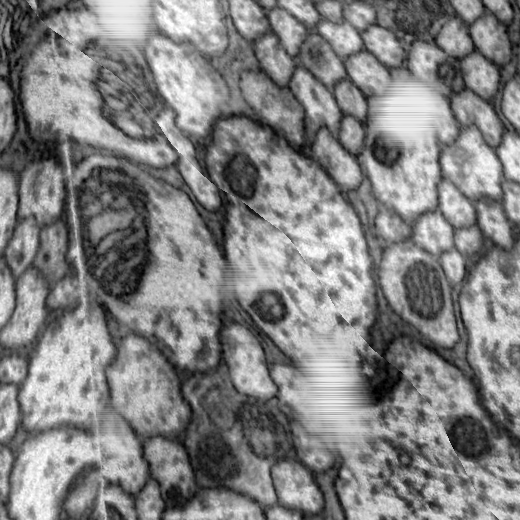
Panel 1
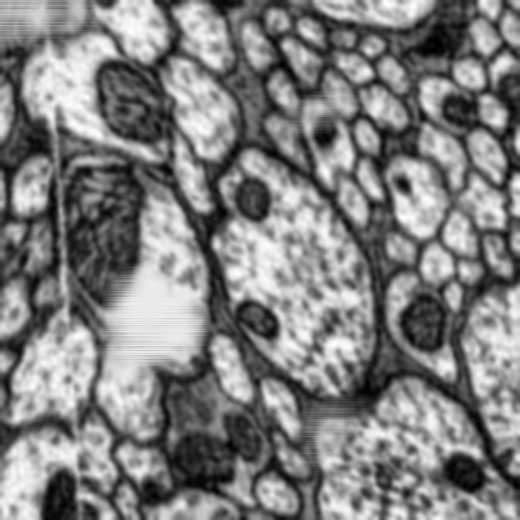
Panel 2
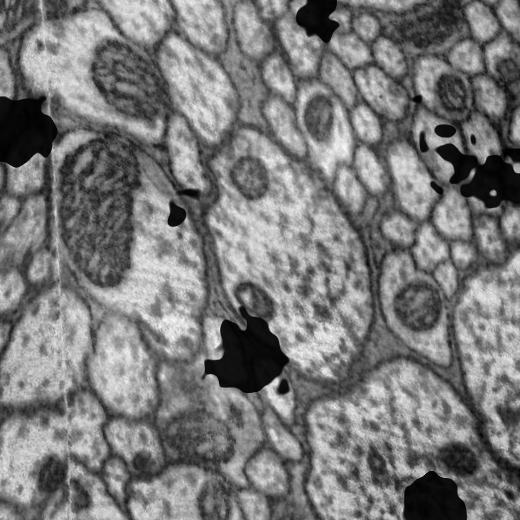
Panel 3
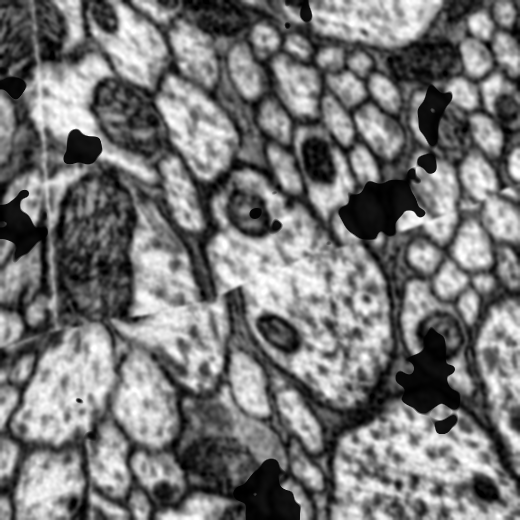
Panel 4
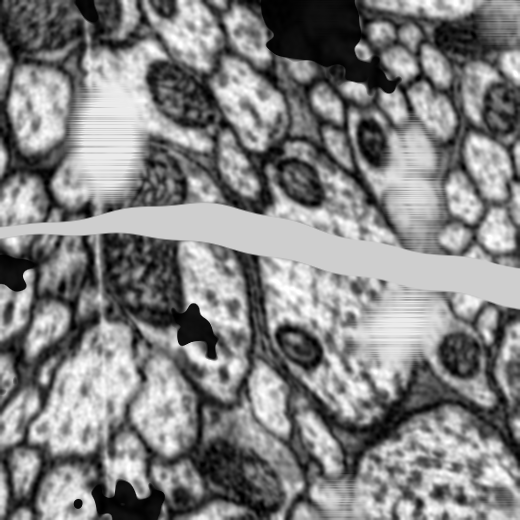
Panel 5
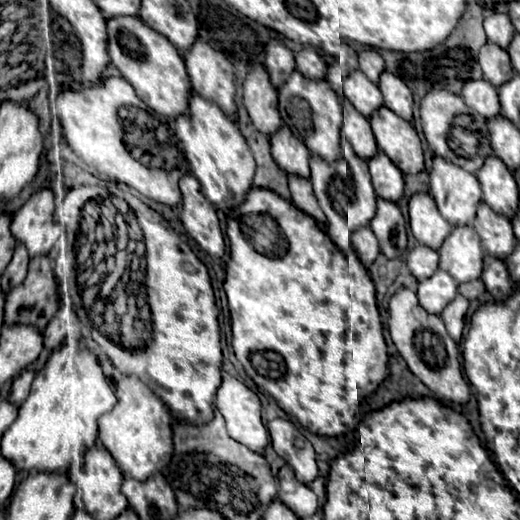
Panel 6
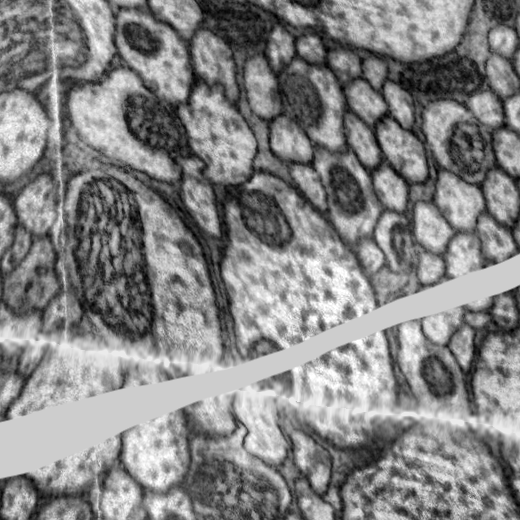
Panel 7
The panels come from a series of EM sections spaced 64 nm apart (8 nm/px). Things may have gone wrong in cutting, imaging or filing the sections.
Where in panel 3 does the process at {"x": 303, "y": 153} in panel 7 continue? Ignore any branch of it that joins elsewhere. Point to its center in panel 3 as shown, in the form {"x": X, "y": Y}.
{"x": 275, "y": 69}

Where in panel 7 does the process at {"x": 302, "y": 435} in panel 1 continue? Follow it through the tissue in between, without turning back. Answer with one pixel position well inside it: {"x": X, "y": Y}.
{"x": 316, "y": 509}

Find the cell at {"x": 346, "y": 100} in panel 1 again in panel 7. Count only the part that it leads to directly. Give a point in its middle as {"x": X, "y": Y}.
{"x": 393, "y": 190}

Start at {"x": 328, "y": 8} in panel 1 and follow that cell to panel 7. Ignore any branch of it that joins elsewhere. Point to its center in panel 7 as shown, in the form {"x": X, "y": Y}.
{"x": 345, "y": 62}

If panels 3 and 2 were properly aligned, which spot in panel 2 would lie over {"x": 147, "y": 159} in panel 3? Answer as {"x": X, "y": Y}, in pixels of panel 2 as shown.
{"x": 154, "y": 187}

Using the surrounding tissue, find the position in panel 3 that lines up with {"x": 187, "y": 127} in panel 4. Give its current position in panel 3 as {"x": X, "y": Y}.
{"x": 193, "y": 96}

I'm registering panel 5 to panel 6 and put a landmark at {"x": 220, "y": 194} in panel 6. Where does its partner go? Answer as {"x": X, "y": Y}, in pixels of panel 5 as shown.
{"x": 257, "y": 150}

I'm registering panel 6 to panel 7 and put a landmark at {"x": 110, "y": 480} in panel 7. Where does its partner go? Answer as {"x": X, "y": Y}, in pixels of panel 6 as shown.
{"x": 91, "y": 468}

